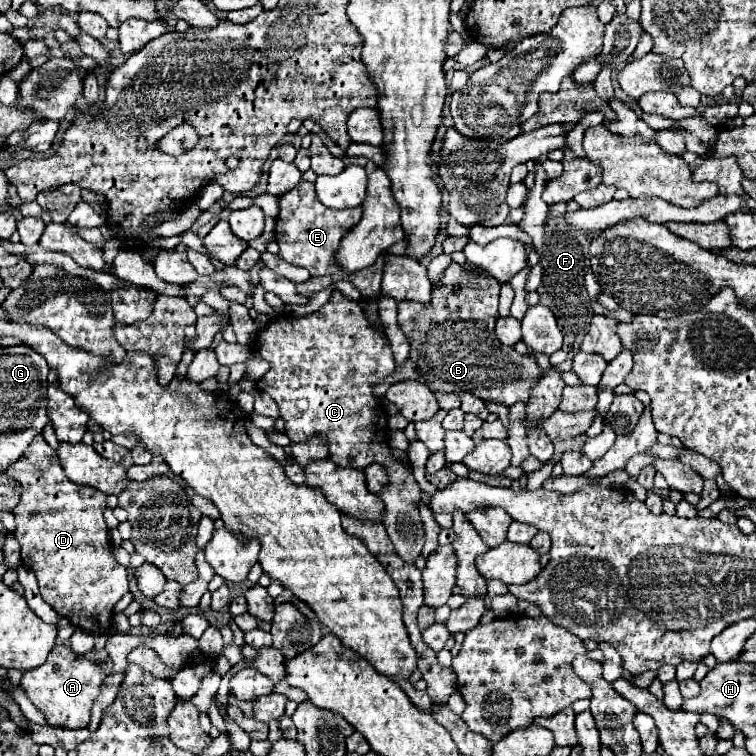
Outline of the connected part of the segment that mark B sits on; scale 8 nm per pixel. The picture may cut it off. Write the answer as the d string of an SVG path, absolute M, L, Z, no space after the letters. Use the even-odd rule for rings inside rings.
M452 263L444 271L442 283L442 287L434 287L430 307L398 303L398 325L410 339L410 359L418 365L422 381L432 389L446 393L468 391L506 407L526 403L530 389L542 377L542 369L532 355L516 353L514 347L498 343L494 335L500 283L496 279L478 277L458 263ZM470 279L474 279L474 287L470 287ZM456 283L460 283L460 291L452 293Z

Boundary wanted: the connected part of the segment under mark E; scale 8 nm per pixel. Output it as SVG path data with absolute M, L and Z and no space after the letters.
M302 181L280 197L280 213L276 217L276 243L280 245L278 255L288 263L306 267L312 277L334 273L334 251L360 217L362 207L346 211L330 211L328 207L322 207L314 195L314 183Z

